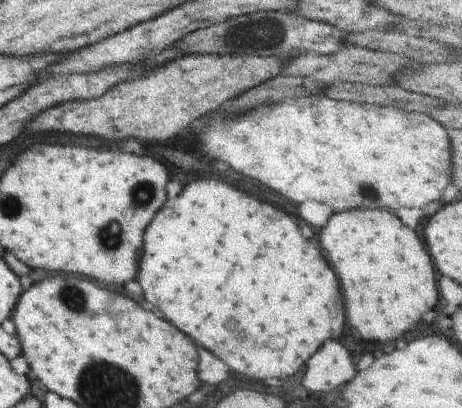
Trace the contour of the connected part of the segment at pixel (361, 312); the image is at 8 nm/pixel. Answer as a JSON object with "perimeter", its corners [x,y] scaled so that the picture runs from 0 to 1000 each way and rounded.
{"perimeter":[[[768,510],[755,517],[736,517],[734,522],[719,522],[712,532],[703,556],[695,559],[695,576],[690,576],[690,591],[682,586],[684,596],[695,596],[695,605],[708,615],[708,635],[716,645],[719,662],[725,664],[725,674],[734,679],[738,689],[738,703],[742,703],[742,728],[747,728],[747,762],[751,762],[751,782],[755,782],[755,797],[790,831],[790,836],[842,836],[842,831],[859,831],[859,826],[872,826],[881,811],[890,811],[896,797],[903,797],[907,787],[920,777],[922,770],[935,770],[946,738],[950,738],[952,713],[948,711],[948,672],[939,657],[933,627],[926,610],[920,610],[920,596],[903,581],[903,571],[896,564],[877,556],[855,520],[827,512],[790,512]]]}

